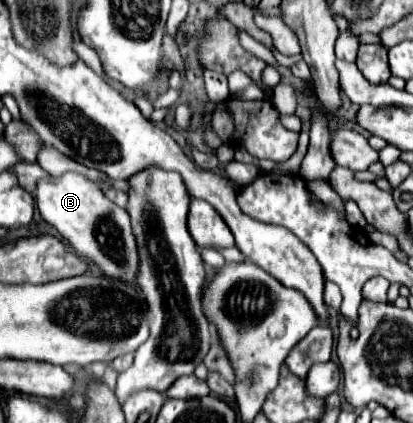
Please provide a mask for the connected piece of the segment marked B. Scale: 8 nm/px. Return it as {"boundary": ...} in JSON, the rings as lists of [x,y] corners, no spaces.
{"boundary":[[[69,171],[63,177],[49,177],[39,181],[35,201],[41,217],[51,227],[55,227],[63,239],[69,241],[79,257],[87,259],[87,263],[97,265],[99,271],[107,277],[123,279],[125,283],[137,285],[139,251],[129,213],[107,199],[97,185],[89,183],[89,179],[85,179],[83,175]]]}

